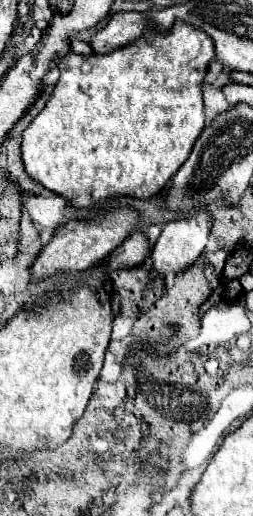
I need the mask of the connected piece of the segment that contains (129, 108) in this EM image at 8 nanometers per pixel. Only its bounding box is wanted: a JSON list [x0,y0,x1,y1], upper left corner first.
[21,20,215,208]

